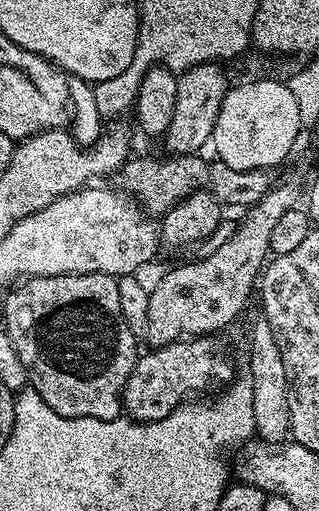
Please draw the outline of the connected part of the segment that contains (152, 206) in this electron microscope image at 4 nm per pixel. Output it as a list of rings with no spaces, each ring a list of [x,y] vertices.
[[[176,154],[167,159],[159,161],[135,155],[128,159],[117,173],[117,179],[120,179],[123,185],[122,190],[136,198],[146,214],[156,215],[155,217],[164,215],[174,204],[199,190],[210,192],[216,200],[226,206],[229,204],[248,207],[263,199],[263,195],[267,195],[267,191],[275,184],[274,174],[268,169],[235,171],[220,159],[206,162],[198,154]]]

